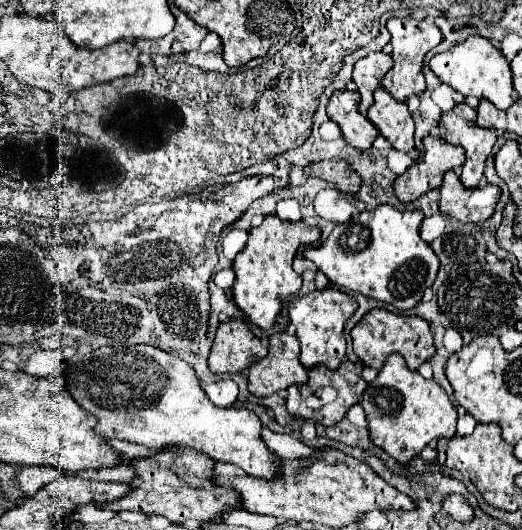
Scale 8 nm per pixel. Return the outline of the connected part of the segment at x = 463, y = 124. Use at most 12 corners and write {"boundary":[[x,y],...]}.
{"boundary":[[466,102],[444,112],[442,140],[466,150],[460,180],[476,188],[496,130]]}

